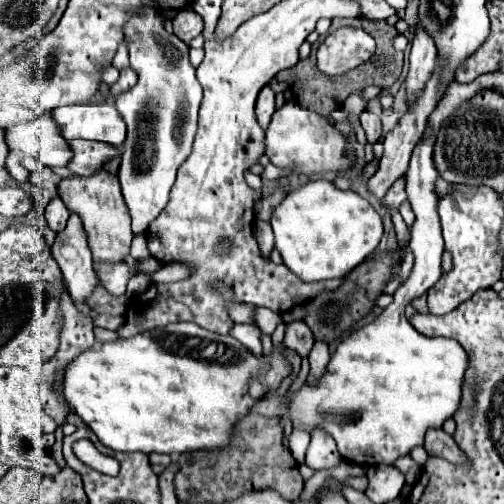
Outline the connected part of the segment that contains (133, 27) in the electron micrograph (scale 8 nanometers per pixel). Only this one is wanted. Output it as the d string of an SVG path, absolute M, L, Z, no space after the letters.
M140 8L140 12L136 12L128 20L124 28L124 36L130 40L130 46L128 46L130 66L138 72L138 82L132 90L126 90L116 96L116 108L128 126L128 136L124 142L118 178L122 186L122 196L132 216L132 234L140 236L160 216L160 212L166 208L170 200L170 188L174 184L176 170L186 160L194 134L196 134L202 88L200 88L200 82L196 80L196 68L190 64L188 46L174 34L166 32L162 16L158 12L152 12L152 8Z

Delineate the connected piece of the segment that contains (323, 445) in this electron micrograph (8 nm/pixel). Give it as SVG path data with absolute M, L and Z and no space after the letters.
M320 430L312 432L312 440L310 440L310 446L306 452L306 466L310 466L310 468L336 468L340 462L342 462L342 456L338 454L336 442Z

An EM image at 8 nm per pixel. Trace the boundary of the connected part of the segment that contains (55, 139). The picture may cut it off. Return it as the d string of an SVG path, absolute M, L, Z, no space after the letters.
M50 112L10 126L6 130L6 142L12 150L38 158L46 166L64 166L66 160L70 160L70 148L60 136Z

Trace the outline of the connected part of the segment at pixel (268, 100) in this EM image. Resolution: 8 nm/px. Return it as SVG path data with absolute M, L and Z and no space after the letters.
M264 86L260 90L260 96L258 96L258 102L256 102L256 116L260 120L260 126L266 128L270 124L270 118L274 114L274 90L270 86Z

